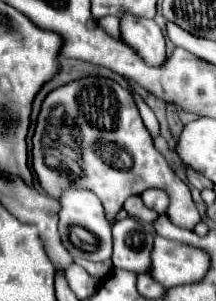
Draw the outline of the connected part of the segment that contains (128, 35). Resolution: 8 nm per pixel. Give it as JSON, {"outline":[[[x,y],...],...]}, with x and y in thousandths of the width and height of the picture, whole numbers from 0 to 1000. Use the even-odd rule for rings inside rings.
{"outline":[[[565,56],[565,130],[602,150],[676,216],[750,216],[769,203],[769,150],[759,103],[704,63],[639,56]]]}

